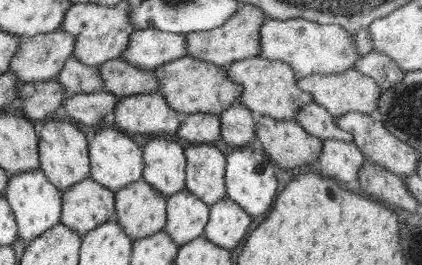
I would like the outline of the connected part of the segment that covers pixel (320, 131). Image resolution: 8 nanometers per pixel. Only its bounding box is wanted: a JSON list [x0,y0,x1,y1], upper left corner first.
[296,101,352,142]

